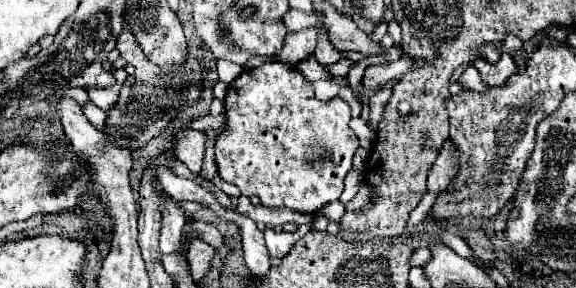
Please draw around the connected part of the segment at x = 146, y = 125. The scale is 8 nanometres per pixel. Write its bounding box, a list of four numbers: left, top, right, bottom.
[103,29,205,151]

